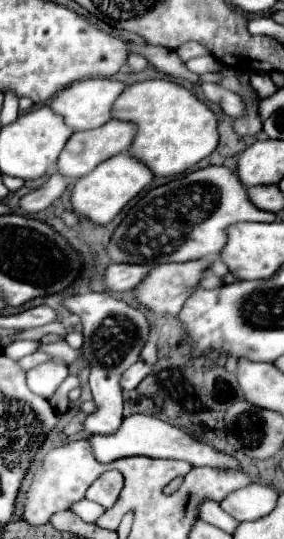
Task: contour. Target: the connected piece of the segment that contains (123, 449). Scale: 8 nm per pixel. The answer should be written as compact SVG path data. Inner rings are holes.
M143 413L125 417L121 427L115 433L95 435L89 441L93 443L93 451L95 451L97 459L107 461L107 463L113 459L121 459L121 457L145 455L145 457L161 457L161 459L183 459L183 461L189 461L191 465L203 465L203 467L213 467L213 469L221 469L221 471L231 471L231 469L241 471L241 465L233 455L217 451L215 447L193 437L191 433L187 433L171 423L165 423L157 417L143 415Z

